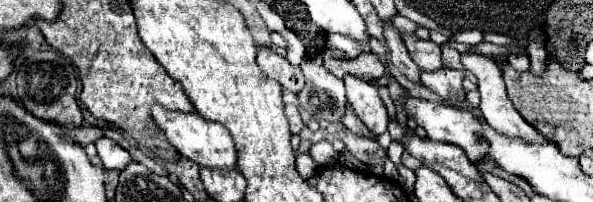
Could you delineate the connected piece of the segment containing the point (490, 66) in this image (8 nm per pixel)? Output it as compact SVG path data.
M466 52L462 54L462 64L468 72L472 72L478 80L478 92L480 92L480 112L484 114L486 122L492 128L498 128L498 132L506 132L506 136L518 136L524 140L544 140L544 136L538 136L538 132L534 132L534 128L530 128L530 124L526 124L526 120L516 112L516 108L510 104L510 98L506 96L506 86L502 80L502 70L496 64L494 58L476 54L476 52Z

